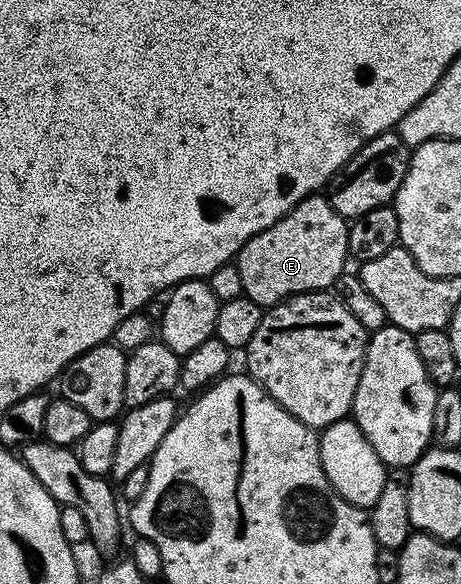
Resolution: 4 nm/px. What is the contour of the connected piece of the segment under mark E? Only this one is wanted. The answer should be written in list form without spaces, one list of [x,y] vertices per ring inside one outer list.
[[[314,194],[303,198],[290,210],[275,226],[255,234],[237,251],[235,263],[239,270],[239,278],[243,278],[243,293],[250,296],[256,304],[272,306],[289,299],[290,296],[299,296],[303,292],[320,292],[329,290],[336,285],[341,273],[346,271],[345,260],[350,259],[347,238],[349,224],[331,206],[328,195]]]

